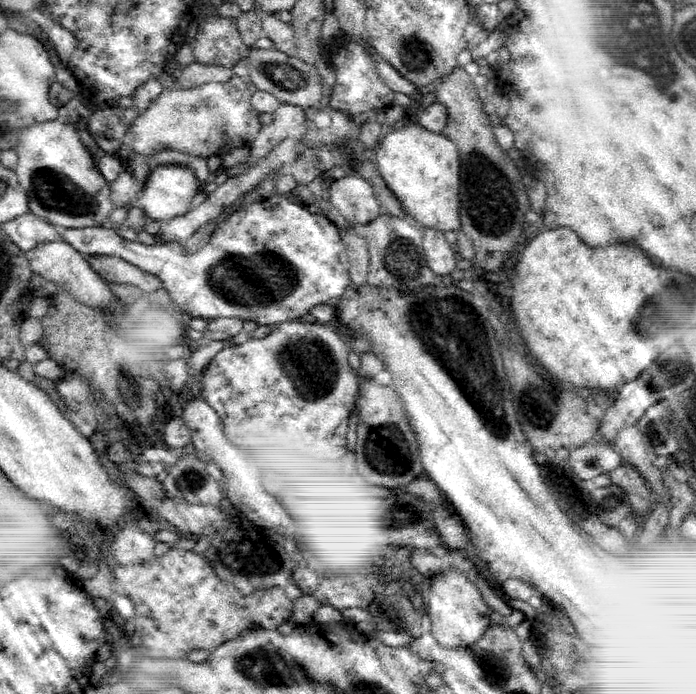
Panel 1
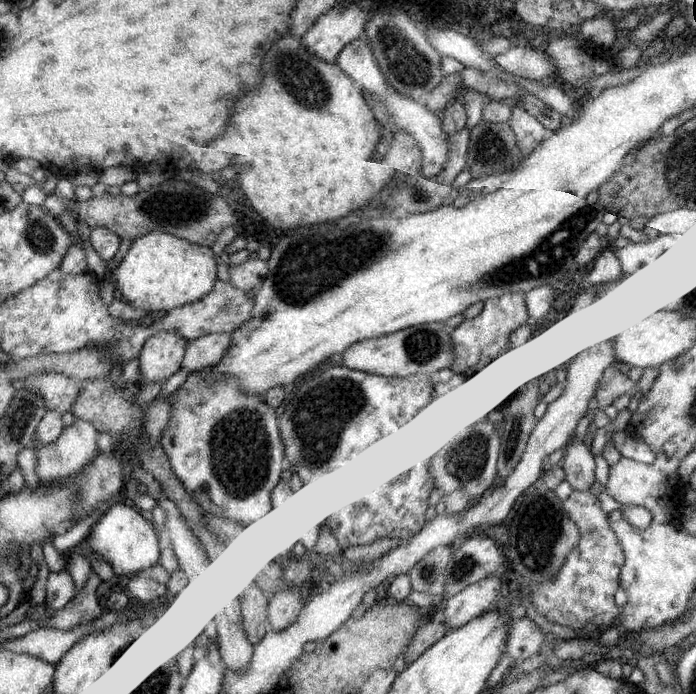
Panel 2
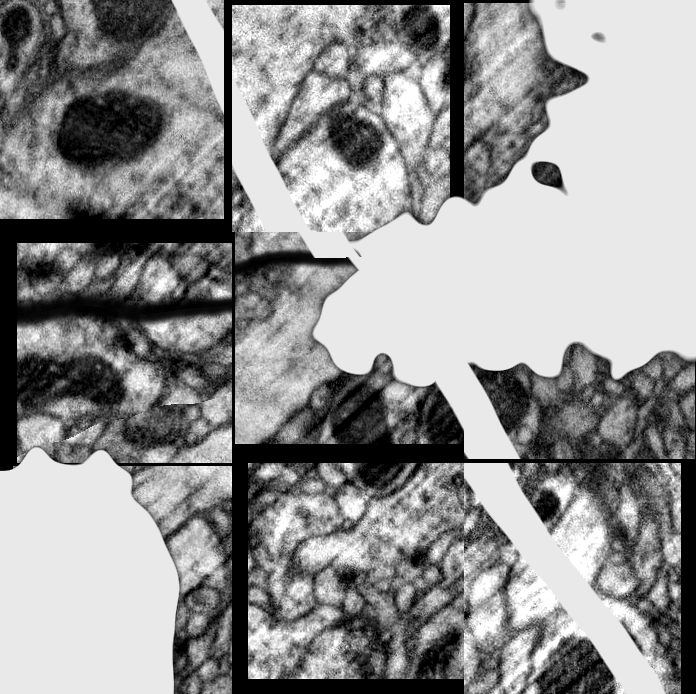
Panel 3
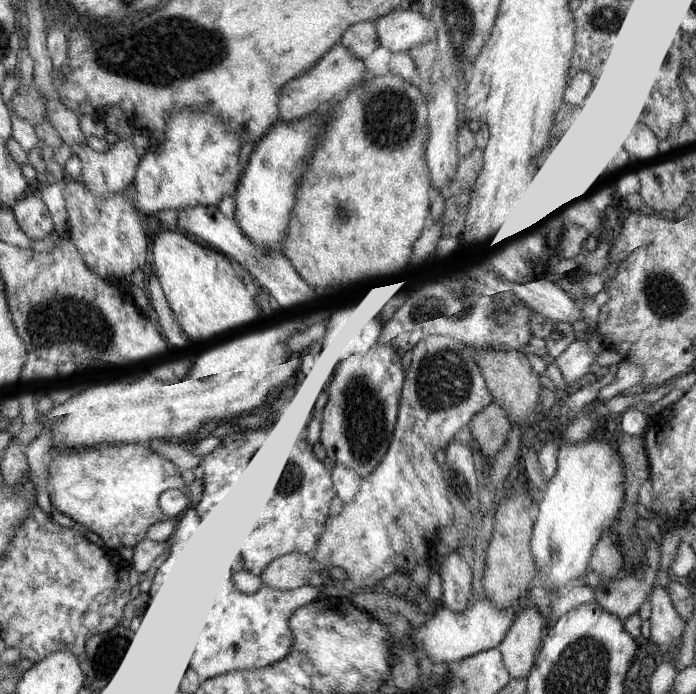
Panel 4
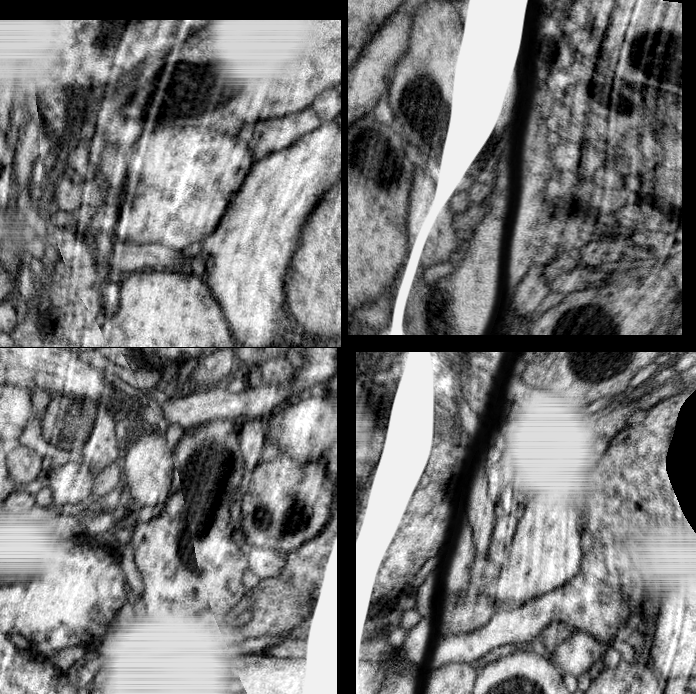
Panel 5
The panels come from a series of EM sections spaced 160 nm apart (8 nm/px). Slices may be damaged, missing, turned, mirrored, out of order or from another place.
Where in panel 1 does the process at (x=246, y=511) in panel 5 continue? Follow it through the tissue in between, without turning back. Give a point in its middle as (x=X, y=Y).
(x=294, y=390)

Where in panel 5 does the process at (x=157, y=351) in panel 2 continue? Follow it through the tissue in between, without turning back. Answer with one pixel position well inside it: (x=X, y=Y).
(x=149, y=467)

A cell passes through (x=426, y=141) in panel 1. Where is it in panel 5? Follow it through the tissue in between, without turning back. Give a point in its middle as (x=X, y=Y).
(x=169, y=322)

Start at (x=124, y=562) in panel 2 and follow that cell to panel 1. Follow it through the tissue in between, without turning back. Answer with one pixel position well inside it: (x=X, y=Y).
(x=169, y=189)

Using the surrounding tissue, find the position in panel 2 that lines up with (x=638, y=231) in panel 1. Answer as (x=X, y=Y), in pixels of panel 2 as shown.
(x=203, y=70)

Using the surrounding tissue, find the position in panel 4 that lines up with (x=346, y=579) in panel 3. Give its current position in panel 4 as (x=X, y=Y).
(x=318, y=562)

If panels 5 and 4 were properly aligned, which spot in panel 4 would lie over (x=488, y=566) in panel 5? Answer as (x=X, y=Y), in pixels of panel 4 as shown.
(x=544, y=501)

